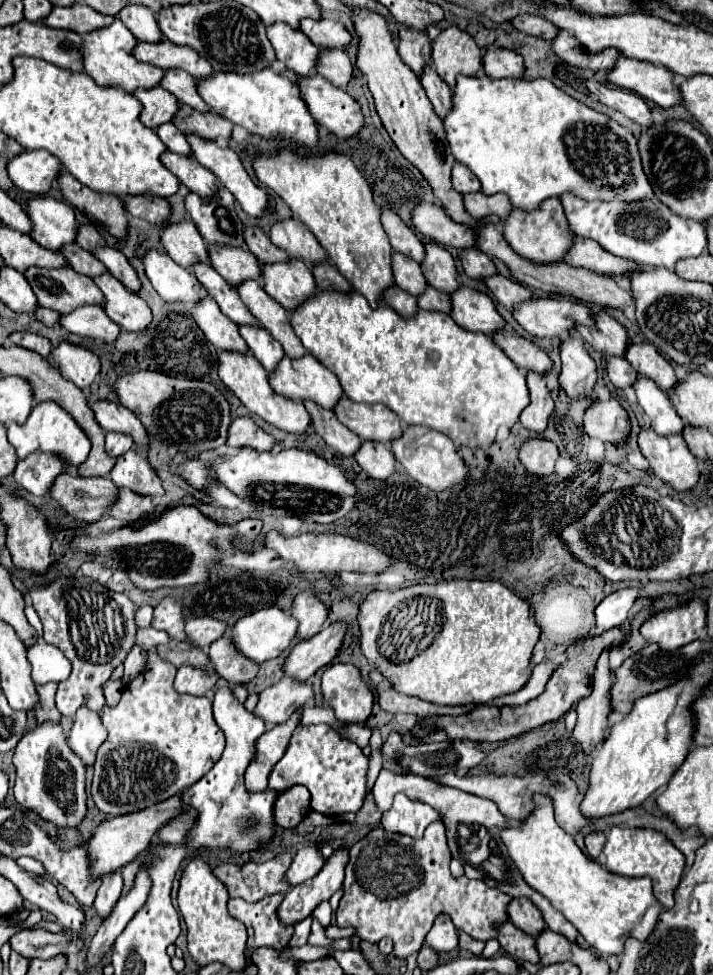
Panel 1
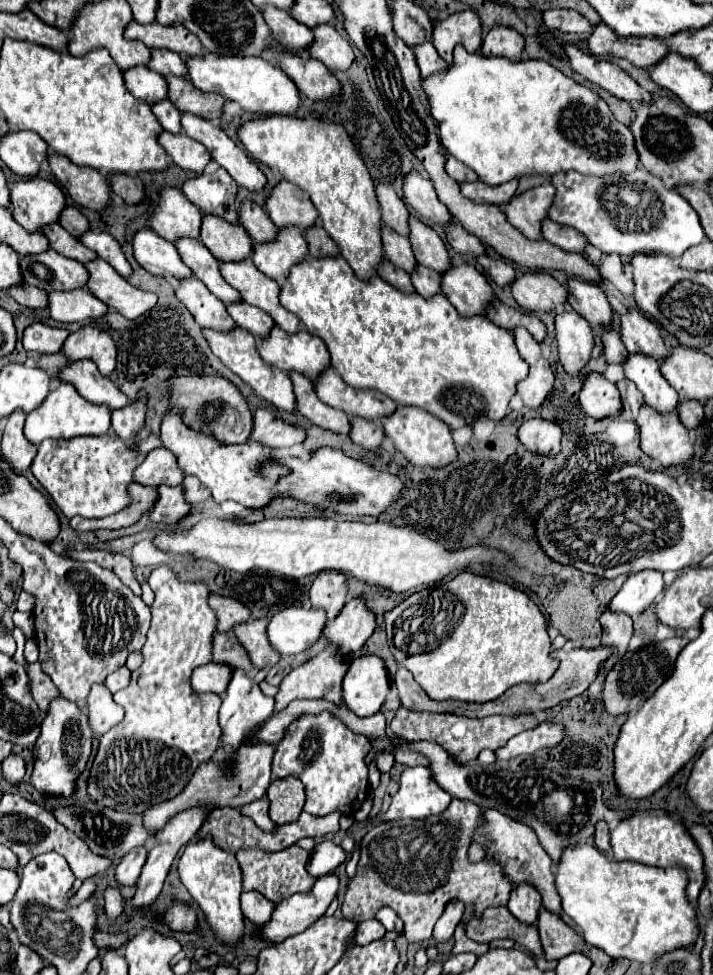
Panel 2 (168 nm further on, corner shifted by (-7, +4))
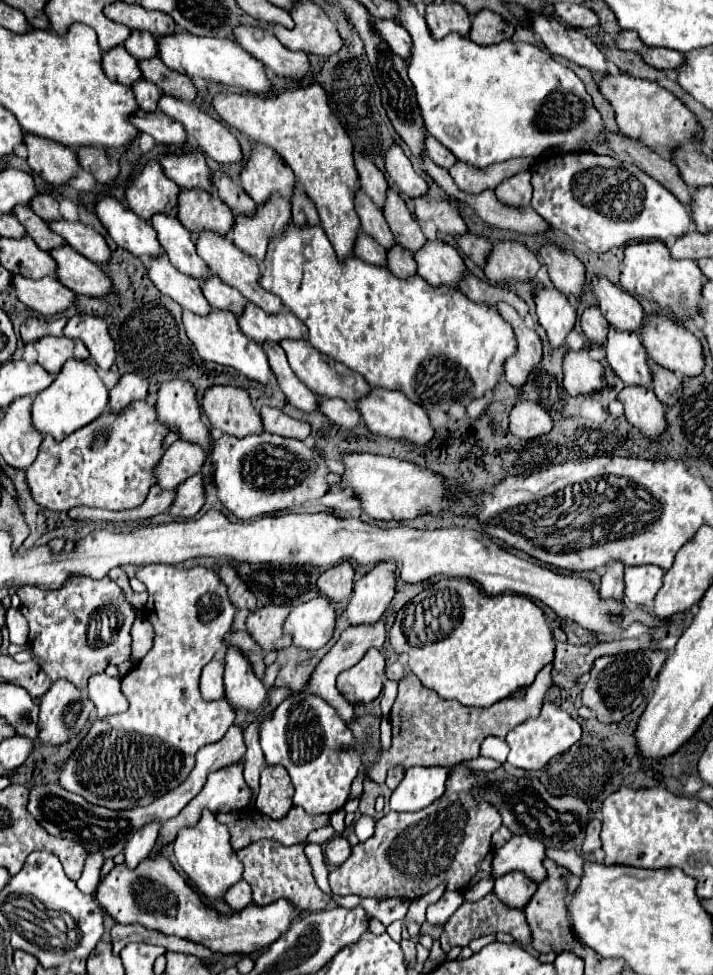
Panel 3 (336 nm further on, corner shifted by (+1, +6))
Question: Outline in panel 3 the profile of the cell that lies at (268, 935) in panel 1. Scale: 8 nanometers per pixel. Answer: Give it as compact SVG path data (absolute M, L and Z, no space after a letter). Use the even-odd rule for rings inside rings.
M239 880L237 886L231 886L223 898L233 910L241 910L251 904L251 886L245 880Z

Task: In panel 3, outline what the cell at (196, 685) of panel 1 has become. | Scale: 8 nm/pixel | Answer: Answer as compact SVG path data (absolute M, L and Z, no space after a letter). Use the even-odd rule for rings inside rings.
M211 660L201 674L201 694L205 700L221 700L225 698L225 686L223 686L223 670L225 660Z

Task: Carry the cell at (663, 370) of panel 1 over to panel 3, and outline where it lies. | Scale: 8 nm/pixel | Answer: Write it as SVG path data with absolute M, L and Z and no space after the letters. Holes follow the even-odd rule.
M599 276L591 290L599 302L599 310L619 330L639 330L645 322L645 312L635 296L615 286L605 276Z

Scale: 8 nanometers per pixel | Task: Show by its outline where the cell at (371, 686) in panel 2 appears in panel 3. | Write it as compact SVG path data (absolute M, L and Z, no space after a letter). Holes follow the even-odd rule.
M371 648L355 666L341 672L337 678L337 690L351 704L367 704L381 694L385 658L379 650Z

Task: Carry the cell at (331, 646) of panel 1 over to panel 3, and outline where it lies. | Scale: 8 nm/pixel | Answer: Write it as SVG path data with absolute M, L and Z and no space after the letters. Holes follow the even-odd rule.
M381 562L355 582L353 598L343 612L353 626L377 622L395 596L397 564Z

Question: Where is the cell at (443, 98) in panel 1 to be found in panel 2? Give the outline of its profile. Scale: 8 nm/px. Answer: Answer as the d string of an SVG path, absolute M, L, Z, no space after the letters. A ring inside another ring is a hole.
M431 42L415 46L413 52L415 52L415 58L417 58L419 70L421 70L421 78L429 78L429 76L433 76L433 74L437 74L441 70L447 70L445 60L437 54L437 50L433 48Z

